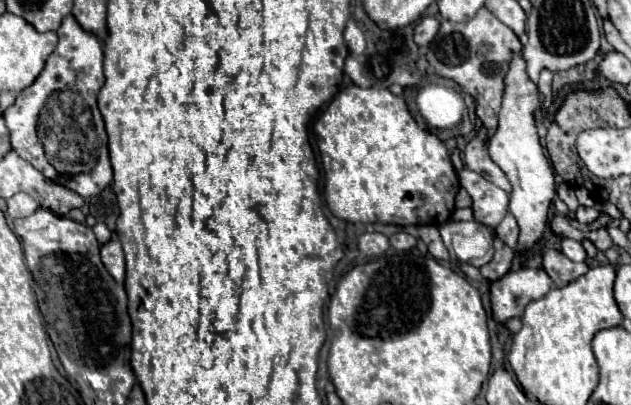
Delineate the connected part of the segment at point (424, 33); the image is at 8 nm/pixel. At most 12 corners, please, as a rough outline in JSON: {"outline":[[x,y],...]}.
{"outline":[[432,16],[420,18],[414,26],[414,42],[428,46],[440,22]]}

